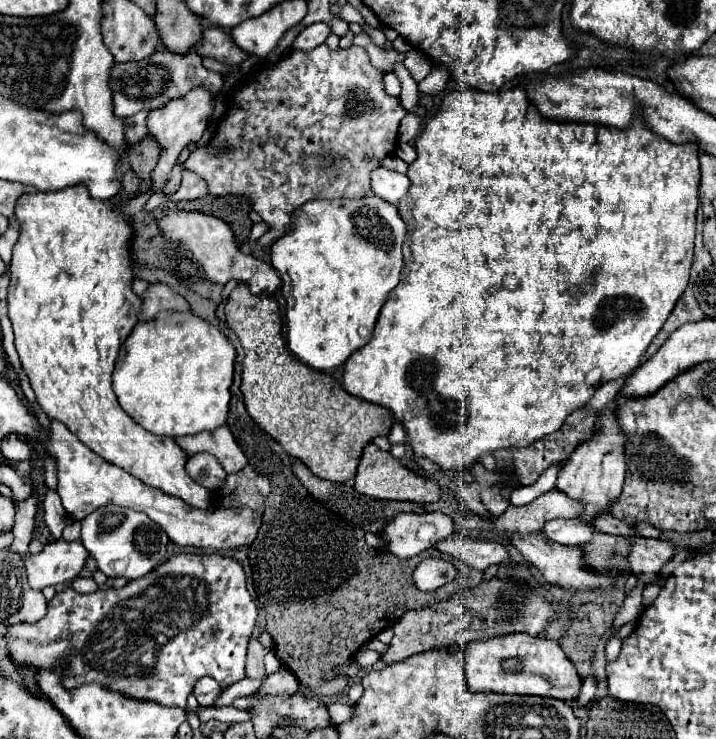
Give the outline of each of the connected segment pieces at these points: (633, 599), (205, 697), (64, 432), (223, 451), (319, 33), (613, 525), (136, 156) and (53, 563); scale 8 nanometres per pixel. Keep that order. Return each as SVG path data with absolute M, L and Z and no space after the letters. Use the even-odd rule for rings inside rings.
M637 582L637 588L631 592L631 596L625 598L623 608L615 616L615 628L637 620L639 610L641 610L641 592L643 592L643 582Z
M201 678L197 684L195 684L195 690L193 694L197 696L197 702L199 706L213 706L213 702L217 700L217 696L221 694L221 686L217 686L217 682L211 678Z
M57 420L51 422L49 452L57 460L59 496L63 500L63 508L75 520L83 520L87 514L91 514L99 506L117 504L117 506L147 514L153 522L157 522L165 530L169 540L179 546L197 546L197 548L213 548L213 550L251 544L261 526L261 516L253 514L251 510L219 510L215 506L207 510L199 510L175 496L169 496L157 488L143 484L123 468L99 458Z
M221 426L211 432L201 432L195 436L179 436L175 442L185 450L187 456L199 454L199 452L209 452L219 460L219 464L231 474L247 464L247 458L243 450L237 446L231 430L227 426Z
M317 22L317 24L311 24L311 26L305 26L297 38L293 40L293 50L313 50L315 46L323 44L325 38L329 36L329 26L323 24L323 22Z
M599 514L595 516L593 520L593 526L595 530L599 532L609 532L609 534L623 534L623 536L635 536L635 532L625 524L625 522L619 522L617 518L613 518L611 514Z
M147 136L139 146L129 146L129 156L131 156L131 168L135 170L135 174L143 180L143 188L141 192L151 188L151 180L149 180L149 172L153 170L153 166L157 164L157 156L159 156L159 146L157 142L153 142L151 136Z
M57 540L47 544L39 554L27 556L23 560L29 586L43 590L47 586L57 586L73 580L87 558L87 550L81 542Z

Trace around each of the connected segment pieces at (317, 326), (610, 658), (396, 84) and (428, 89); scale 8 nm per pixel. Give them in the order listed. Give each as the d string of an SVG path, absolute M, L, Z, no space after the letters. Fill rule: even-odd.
M369 194L367 198L361 200L311 200L305 202L303 206L299 206L293 214L293 222L291 222L291 230L279 238L273 246L271 246L271 264L273 264L273 252L275 252L275 264L273 268L281 274L283 286L281 286L281 294L287 302L287 332L289 332L289 350L309 368L313 370L331 370L337 366L343 366L345 360L359 348L363 348L371 338L373 338L373 328L377 322L377 316L383 308L383 304L387 302L389 292L399 284L401 280L401 268L403 268L403 252L401 252L401 244L405 240L407 228L405 222L401 220L401 216L397 214L397 206L391 206L389 202L383 202L381 198Z
M613 636L613 638L607 642L607 646L605 646L605 658L607 658L607 664L617 660L617 656L619 656L619 648L621 648L621 638Z
M387 72L387 74L385 74L385 88L387 88L387 92L389 92L391 96L399 96L399 92L401 92L401 82L399 82L399 78L397 78L395 72Z
M435 64L433 70L431 70L431 74L429 74L425 80L419 82L421 94L425 94L425 96L435 96L435 94L443 92L443 90L445 90L445 84L447 84L447 76L449 76L449 74L447 74L445 66Z

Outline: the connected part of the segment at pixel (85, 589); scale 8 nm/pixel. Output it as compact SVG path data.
M78 577L73 581L72 587L82 594L90 594L99 590L99 584L92 577Z

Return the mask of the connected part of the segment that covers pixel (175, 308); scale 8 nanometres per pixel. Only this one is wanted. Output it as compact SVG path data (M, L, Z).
M151 284L143 296L139 322L153 320L159 312L189 312L189 304L167 284Z

